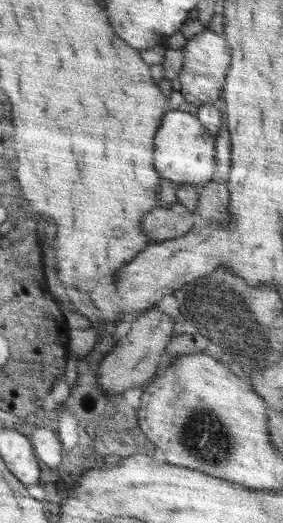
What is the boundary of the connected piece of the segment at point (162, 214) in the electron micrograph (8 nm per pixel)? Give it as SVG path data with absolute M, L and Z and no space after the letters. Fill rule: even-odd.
M176 202L170 207L157 207L148 211L140 221L140 228L150 238L150 243L158 243L182 237L196 221L197 213Z

